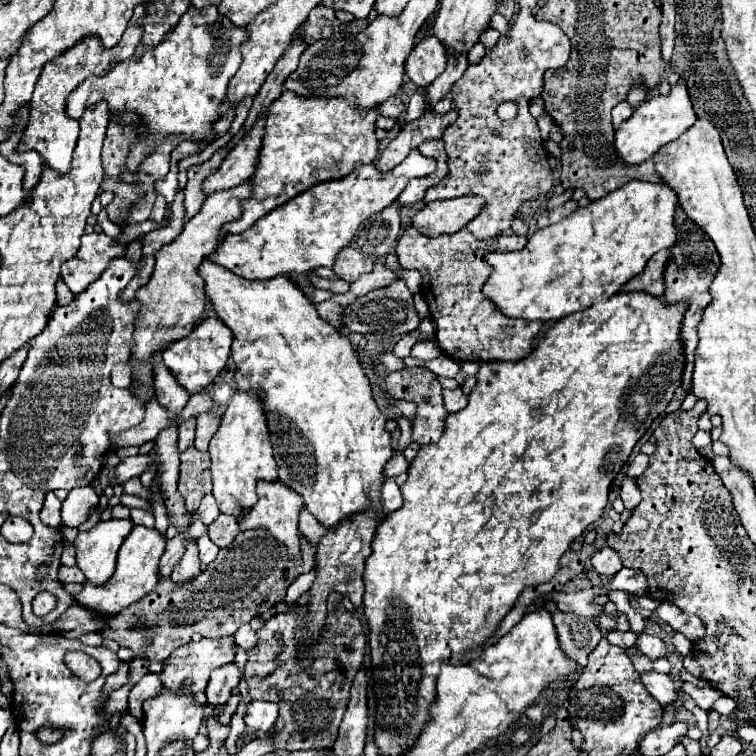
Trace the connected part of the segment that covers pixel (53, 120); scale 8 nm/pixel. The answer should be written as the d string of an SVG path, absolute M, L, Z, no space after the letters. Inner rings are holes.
M138 7L134 11L134 17L122 37L122 41L112 47L112 49L104 49L98 37L86 37L84 41L80 41L76 47L68 49L68 53L62 53L60 57L56 57L54 61L46 63L32 101L30 101L30 115L28 115L28 123L24 129L24 135L20 137L18 143L18 151L38 151L40 157L44 159L44 163L54 169L60 175L66 175L70 171L70 159L72 159L72 151L74 145L78 141L78 123L74 119L68 119L66 115L66 97L70 95L70 91L74 91L86 77L98 75L98 73L106 73L106 69L112 69L118 61L130 59L134 55L134 49L142 37L142 21L144 21L144 7Z

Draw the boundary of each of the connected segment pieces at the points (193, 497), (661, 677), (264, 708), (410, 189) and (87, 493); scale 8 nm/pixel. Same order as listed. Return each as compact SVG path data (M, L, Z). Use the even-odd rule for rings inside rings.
M188 447L180 453L180 481L178 491L186 501L186 509L194 513L198 509L202 497L212 491L210 481L210 455L200 453L196 447Z
M652 671L652 673L642 675L642 683L644 683L644 687L658 699L658 703L660 703L662 707L666 707L666 705L670 705L670 703L676 703L678 691L676 691L674 681L672 681L668 675Z
M252 701L248 705L248 713L244 717L246 725L268 733L278 719L278 705L276 703L266 703L266 701Z
M426 175L426 177L422 177L422 179L412 179L396 201L398 201L400 205L414 205L414 203L422 201L426 189L438 185L438 181L440 181L440 177L436 177L436 175Z
M76 487L68 493L62 503L62 525L64 527L80 527L90 513L98 507L98 493L94 487Z

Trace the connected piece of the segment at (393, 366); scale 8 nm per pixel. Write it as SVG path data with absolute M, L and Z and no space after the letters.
M385 351L384 353L379 354L378 359L389 372L401 370L406 367L403 361L393 355L390 351Z

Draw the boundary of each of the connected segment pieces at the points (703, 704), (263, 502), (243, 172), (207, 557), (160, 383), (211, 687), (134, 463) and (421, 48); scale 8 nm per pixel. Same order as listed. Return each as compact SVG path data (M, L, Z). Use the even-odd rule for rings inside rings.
M683 682L683 690L688 694L701 709L708 711L719 697L720 691L712 686L707 685L698 687L690 682Z
M260 481L258 483L258 503L256 503L256 507L244 519L240 519L240 531L256 529L256 527L268 529L278 541L282 541L288 547L288 553L292 555L292 559L300 563L300 549L298 549L298 513L300 513L302 507L304 507L302 505L302 497L298 493L294 493L290 487L282 485L280 481L276 481L276 483Z
M266 113L258 119L258 125L254 125L252 131L248 135L244 135L240 139L240 143L228 153L222 167L204 181L206 195L236 187L254 175L258 153L262 147L264 127L266 127Z
M202 535L200 539L196 539L196 543L198 543L198 551L200 551L200 561L206 565L212 563L218 555L218 545L214 545L208 535Z
M160 355L154 357L154 365L156 365L156 379L154 379L156 399L172 417L178 417L180 411L186 407L190 395L182 387L178 387L178 381L166 369L166 365L162 363Z
M230 663L230 665L224 665L224 667L214 669L214 673L210 675L208 687L206 687L208 705L210 707L224 705L230 699L232 689L238 683L240 683L240 669L236 667L236 663Z
M134 455L134 457L126 457L118 463L116 471L114 471L114 481L118 485L126 483L130 477L140 477L142 471L154 467L154 457L152 455Z
M434 35L424 37L406 59L406 75L418 87L430 85L446 69L446 49Z

